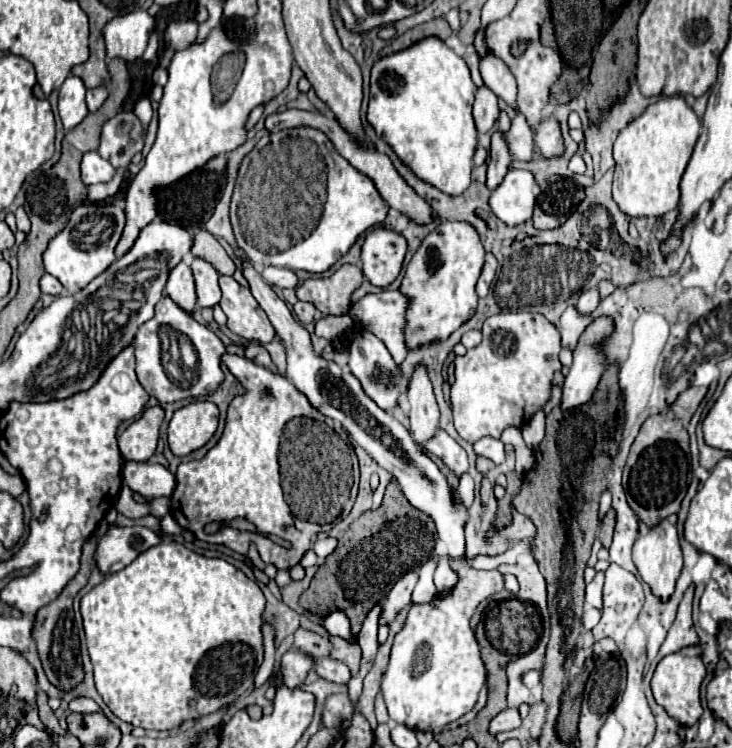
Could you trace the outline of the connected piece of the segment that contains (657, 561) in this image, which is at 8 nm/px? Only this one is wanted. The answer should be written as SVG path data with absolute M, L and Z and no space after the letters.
M663 520L659 526L643 532L637 538L637 542L633 546L633 562L635 562L643 582L649 584L651 592L659 600L667 602L671 598L671 594L675 592L675 582L683 568L683 556L681 556L681 546L679 546L679 538L677 538L677 528L673 526L671 520Z

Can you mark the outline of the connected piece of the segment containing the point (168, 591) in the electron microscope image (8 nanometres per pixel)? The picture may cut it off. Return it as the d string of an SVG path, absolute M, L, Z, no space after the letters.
M161 542L147 552L141 552L127 568L105 576L101 584L91 588L81 598L81 616L83 616L83 630L87 638L87 648L95 672L95 686L101 694L103 702L111 708L111 712L121 718L123 722L129 722L133 726L149 728L149 730L173 730L185 720L195 720L199 716L211 714L219 710L221 706L233 704L245 690L253 686L253 676L263 662L263 636L261 636L261 624L263 624L263 610L265 610L265 596L255 580L247 578L239 568L233 564L221 560L221 558L205 558L195 554L193 550L185 548L177 542Z

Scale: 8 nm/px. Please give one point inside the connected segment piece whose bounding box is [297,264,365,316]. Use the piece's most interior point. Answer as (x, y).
(331, 295)

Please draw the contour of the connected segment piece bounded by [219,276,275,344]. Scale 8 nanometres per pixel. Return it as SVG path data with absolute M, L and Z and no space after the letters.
M219 276L219 286L223 292L219 306L227 314L227 328L249 342L271 342L275 338L275 328L251 290L241 286L233 276Z

